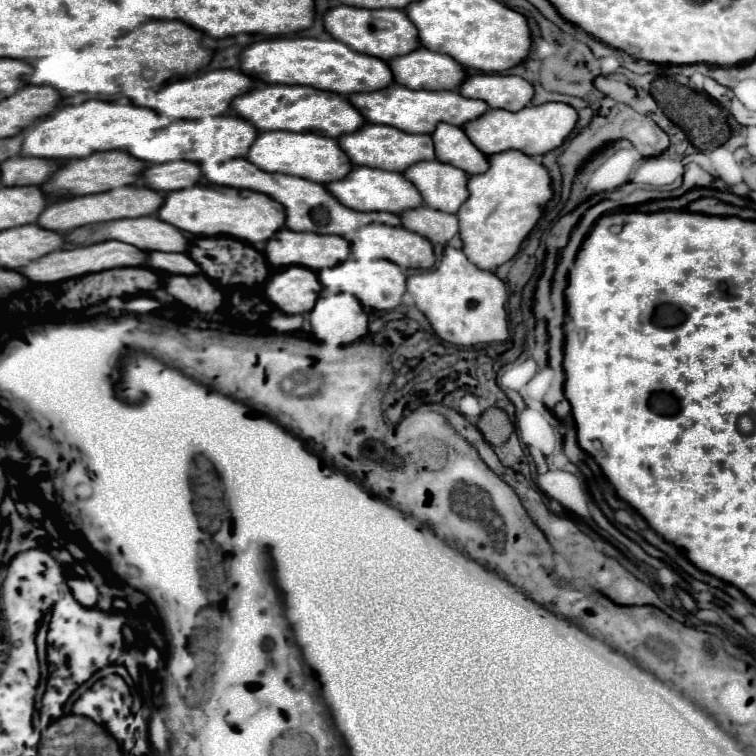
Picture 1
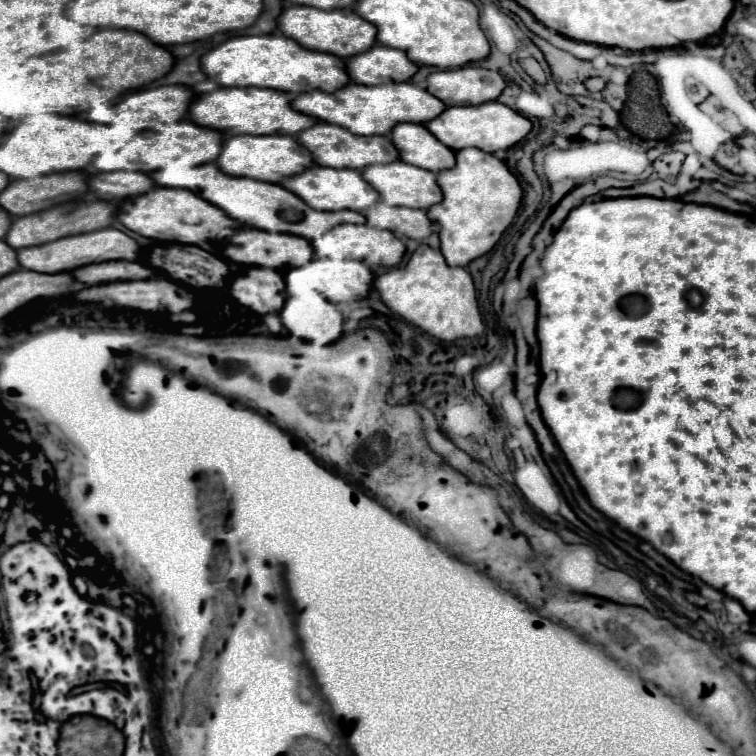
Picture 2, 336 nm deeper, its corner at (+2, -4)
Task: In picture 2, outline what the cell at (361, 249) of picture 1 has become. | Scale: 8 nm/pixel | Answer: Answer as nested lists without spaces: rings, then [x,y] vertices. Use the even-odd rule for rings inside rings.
[[[343,224],[335,226],[335,230],[327,232],[317,244],[317,256],[325,258],[351,258],[367,264],[381,264],[381,266],[397,266],[405,256],[405,244],[395,238],[389,230],[375,230],[367,224]]]

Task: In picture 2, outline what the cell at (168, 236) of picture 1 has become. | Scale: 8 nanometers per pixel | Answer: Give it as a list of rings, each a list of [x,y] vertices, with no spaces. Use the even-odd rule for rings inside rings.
[[[103,228],[103,230],[95,230],[95,232],[87,232],[87,234],[59,238],[55,242],[47,242],[41,246],[23,248],[17,252],[17,256],[19,256],[19,264],[27,270],[55,274],[55,272],[73,272],[75,268],[95,264],[95,262],[107,262],[107,260],[139,260],[141,248],[125,232],[121,232],[117,228]]]

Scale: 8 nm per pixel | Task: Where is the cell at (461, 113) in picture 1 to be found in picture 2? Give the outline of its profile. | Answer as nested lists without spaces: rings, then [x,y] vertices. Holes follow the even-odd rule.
[[[351,82],[343,90],[337,90],[335,94],[323,94],[321,90],[299,94],[293,98],[291,106],[307,116],[343,126],[353,134],[361,134],[361,136],[391,134],[391,130],[401,122],[425,124],[437,118],[447,108],[443,102],[439,102],[439,98],[435,98],[423,88],[417,88],[411,82],[401,82],[401,84],[391,82],[383,86],[363,86],[363,84]]]

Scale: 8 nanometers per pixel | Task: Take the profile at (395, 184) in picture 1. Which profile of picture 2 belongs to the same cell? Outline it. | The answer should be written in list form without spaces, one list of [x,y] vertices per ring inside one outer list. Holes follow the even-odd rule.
[[[313,166],[311,170],[305,170],[299,174],[299,178],[287,178],[283,182],[287,190],[303,198],[311,208],[315,210],[355,210],[363,212],[369,206],[373,206],[379,200],[379,192],[363,178],[359,170],[337,170],[337,168],[325,168],[325,166]]]

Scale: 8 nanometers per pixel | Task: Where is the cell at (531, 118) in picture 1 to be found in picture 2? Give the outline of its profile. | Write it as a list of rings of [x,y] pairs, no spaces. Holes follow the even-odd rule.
[[[485,102],[483,106],[453,106],[425,126],[437,140],[441,140],[451,150],[463,150],[473,146],[491,154],[497,150],[509,150],[511,146],[521,142],[533,128],[533,124],[523,114],[511,110],[501,102]]]

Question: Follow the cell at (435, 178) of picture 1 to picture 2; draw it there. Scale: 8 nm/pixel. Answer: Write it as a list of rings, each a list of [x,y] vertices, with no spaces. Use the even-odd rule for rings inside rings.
[[[403,160],[383,164],[383,166],[367,166],[363,170],[363,178],[367,178],[367,182],[371,182],[371,186],[375,186],[375,190],[379,190],[381,202],[387,206],[407,206],[407,208],[429,210],[431,206],[435,206],[443,200],[443,192],[437,184],[437,176],[429,170],[411,166]]]

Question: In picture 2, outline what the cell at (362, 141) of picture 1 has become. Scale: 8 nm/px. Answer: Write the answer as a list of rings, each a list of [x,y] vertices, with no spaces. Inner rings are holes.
[[[319,122],[307,130],[301,130],[297,138],[299,142],[303,142],[303,146],[307,146],[307,150],[311,150],[311,154],[315,154],[315,162],[319,166],[363,170],[371,164],[389,164],[399,160],[399,150],[391,142],[391,136],[357,136],[341,126],[327,122]]]

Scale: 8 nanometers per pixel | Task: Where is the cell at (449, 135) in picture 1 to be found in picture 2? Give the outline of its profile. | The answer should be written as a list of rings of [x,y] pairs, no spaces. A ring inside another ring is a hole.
[[[399,124],[393,130],[393,142],[399,146],[401,160],[431,172],[455,166],[455,152],[439,142],[423,124]]]

